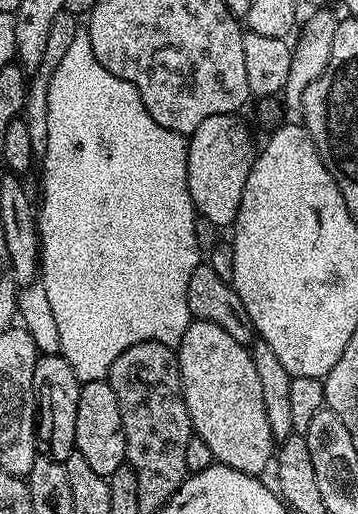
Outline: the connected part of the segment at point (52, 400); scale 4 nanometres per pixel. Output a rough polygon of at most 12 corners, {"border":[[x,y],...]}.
{"border":[[58,353],[34,368],[36,449],[75,453],[82,385]]}

